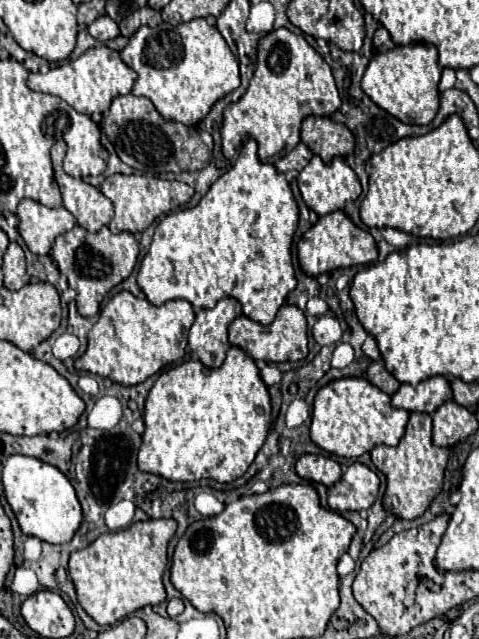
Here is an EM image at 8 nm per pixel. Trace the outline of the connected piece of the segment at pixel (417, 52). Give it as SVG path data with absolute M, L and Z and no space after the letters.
M432 44L396 46L370 60L362 78L362 90L404 124L430 124L440 106L440 72L438 52Z

